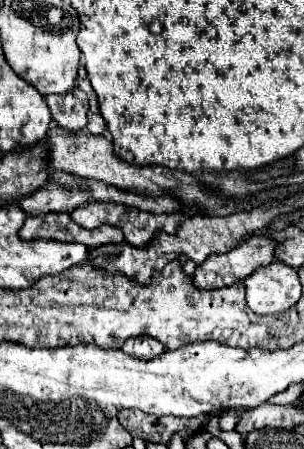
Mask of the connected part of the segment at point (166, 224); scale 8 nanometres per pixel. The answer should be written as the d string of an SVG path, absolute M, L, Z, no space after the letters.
M88 202L86 206L78 206L78 210L74 210L70 216L72 216L72 220L76 224L80 224L82 228L90 228L90 230L102 226L104 222L106 224L112 224L112 226L118 226L124 232L126 242L132 244L132 246L138 246L138 248L140 246L146 246L154 238L156 230L166 230L166 232L174 234L176 228L178 228L178 224L184 218L182 212L154 214L154 212L146 212L146 210L136 210L132 206L122 206L122 204L116 204L116 202Z

